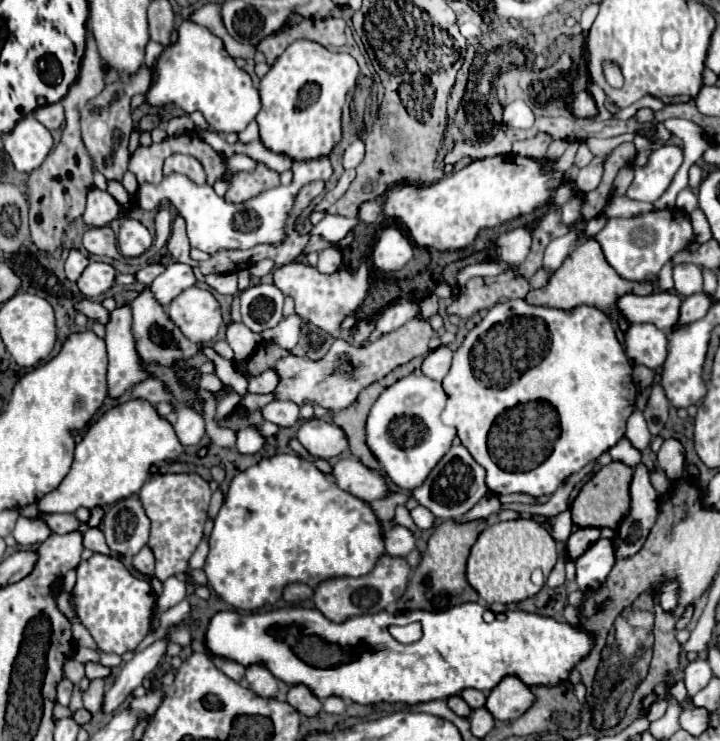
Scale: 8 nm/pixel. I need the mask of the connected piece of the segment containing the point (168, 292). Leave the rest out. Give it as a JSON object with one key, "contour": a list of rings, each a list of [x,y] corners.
{"contour":[[[168,264],[166,270],[150,284],[150,290],[154,298],[160,302],[160,306],[168,306],[182,290],[188,286],[194,286],[196,278],[192,274],[192,268],[188,264]]]}

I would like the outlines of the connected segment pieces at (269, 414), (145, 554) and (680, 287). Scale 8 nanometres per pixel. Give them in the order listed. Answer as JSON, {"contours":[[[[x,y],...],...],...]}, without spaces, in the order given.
{"contours":[[[[272,400],[262,408],[262,416],[268,422],[278,424],[280,428],[288,428],[288,426],[294,426],[296,420],[300,418],[300,408],[298,404],[288,400]]],[[[144,546],[144,548],[134,556],[132,566],[134,566],[140,574],[150,576],[150,574],[154,572],[154,554],[152,554],[152,550],[150,550],[148,546]]],[[[692,262],[674,266],[674,290],[680,296],[690,296],[702,290],[702,274],[700,268]]]]}

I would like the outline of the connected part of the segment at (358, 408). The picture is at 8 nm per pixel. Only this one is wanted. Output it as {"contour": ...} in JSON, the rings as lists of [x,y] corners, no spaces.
{"contour":[[[384,380],[374,382],[372,386],[364,388],[360,392],[360,398],[352,406],[348,406],[348,408],[344,408],[344,410],[340,410],[340,412],[334,414],[334,424],[344,430],[352,456],[356,456],[360,462],[364,462],[364,466],[368,466],[370,470],[378,470],[378,462],[370,454],[370,450],[366,446],[364,422],[366,422],[370,406],[376,402],[376,398],[380,396],[380,392],[384,390],[382,382]]]}

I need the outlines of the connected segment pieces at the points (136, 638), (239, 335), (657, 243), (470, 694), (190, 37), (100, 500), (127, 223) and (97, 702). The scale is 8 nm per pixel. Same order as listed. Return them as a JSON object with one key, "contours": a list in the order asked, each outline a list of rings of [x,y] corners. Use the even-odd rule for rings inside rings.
{"contours":[[[[94,554],[90,560],[80,562],[76,574],[78,580],[70,592],[70,602],[80,622],[90,630],[98,648],[102,652],[114,652],[120,656],[134,650],[150,630],[150,618],[156,604],[152,586],[128,570],[116,556],[104,554]]],[[[230,322],[226,326],[226,342],[234,350],[234,362],[242,366],[252,356],[252,352],[262,342],[262,338],[260,334],[248,330],[248,326],[244,326],[242,322]]],[[[652,210],[638,218],[610,218],[608,224],[594,236],[584,240],[596,240],[604,252],[606,262],[630,282],[652,282],[656,286],[662,266],[686,248],[694,240],[694,230],[690,218],[680,210]],[[636,224],[638,224],[638,244],[636,244]]],[[[472,688],[462,690],[462,692],[460,692],[460,696],[464,698],[464,702],[466,702],[466,704],[468,704],[472,710],[482,708],[482,706],[484,706],[484,702],[486,702],[484,692],[480,692],[480,690],[472,690]]],[[[184,20],[178,34],[180,38],[176,44],[168,46],[160,56],[160,62],[154,64],[154,80],[146,94],[146,102],[154,108],[166,108],[172,104],[186,114],[200,110],[208,124],[220,134],[244,130],[244,126],[256,118],[262,106],[260,92],[252,84],[248,72],[236,66],[234,58],[230,58],[224,50],[222,40],[208,28]]],[[[128,400],[114,406],[100,416],[84,434],[82,442],[76,444],[76,454],[70,472],[60,486],[48,492],[38,508],[42,514],[76,512],[80,506],[104,508],[128,496],[134,496],[148,478],[148,470],[156,462],[174,460],[182,452],[172,426],[158,416],[154,406],[146,400]]],[[[120,206],[120,232],[118,232],[118,248],[124,256],[140,256],[153,243],[153,236],[139,221],[128,218],[126,208]]],[[[96,678],[90,682],[88,690],[84,692],[82,700],[84,700],[84,708],[92,714],[96,714],[102,708],[102,698],[104,698],[104,680]]]]}

